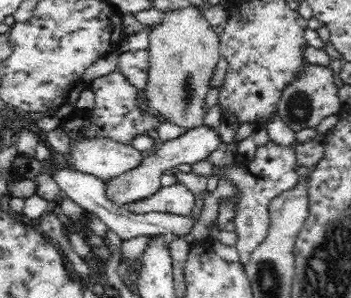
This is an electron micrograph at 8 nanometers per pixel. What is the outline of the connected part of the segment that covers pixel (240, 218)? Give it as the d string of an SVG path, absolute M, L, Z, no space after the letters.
M271 139L265 141L265 144L257 146L252 160L239 154L235 162L225 164L225 166L216 166L207 159L191 164L191 172L204 176L206 179L216 175L218 180L227 179L237 188L233 222L238 238L236 242L238 261L243 266L249 264L254 250L265 240L269 232L270 204L283 192L293 190L294 186L301 181L296 169L298 166L298 158L293 145L281 146Z

